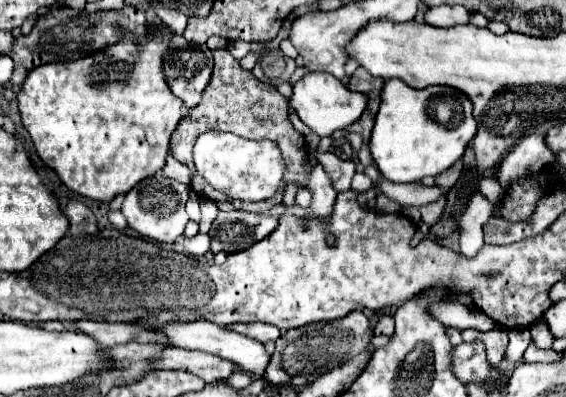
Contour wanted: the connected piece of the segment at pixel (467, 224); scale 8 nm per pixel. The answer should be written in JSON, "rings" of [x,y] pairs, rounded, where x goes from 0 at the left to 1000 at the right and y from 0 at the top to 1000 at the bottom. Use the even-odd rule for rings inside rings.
{"rings":[[[839,484],[807,559],[818,645],[832,650],[850,630],[850,620],[857,615],[853,569],[857,569],[857,554],[864,554],[867,544],[871,544],[871,514],[860,499],[853,499],[846,484]]]}

